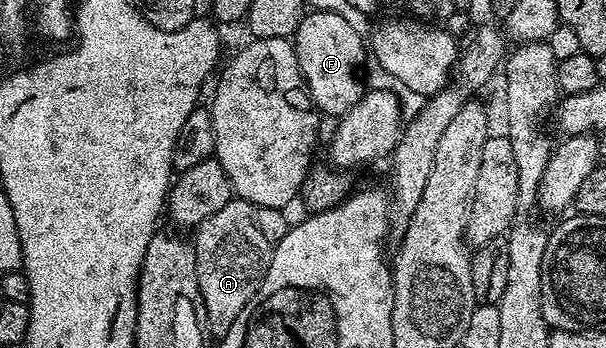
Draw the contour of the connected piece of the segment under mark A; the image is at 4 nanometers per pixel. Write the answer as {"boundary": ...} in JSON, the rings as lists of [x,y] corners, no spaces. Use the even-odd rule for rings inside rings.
{"boundary":[[[235,196],[225,208],[213,212],[202,224],[194,227],[199,302],[208,327],[230,323],[232,317],[240,314],[249,300],[253,300],[257,288],[265,280],[273,244],[261,236],[261,228],[255,223],[255,211],[256,207],[251,203]]]}

